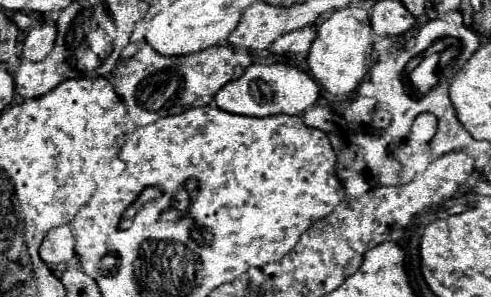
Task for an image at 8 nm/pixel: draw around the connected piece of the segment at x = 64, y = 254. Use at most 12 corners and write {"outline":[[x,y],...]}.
{"outline":[[71,224],[53,228],[41,244],[43,262],[57,266],[75,256]]}

